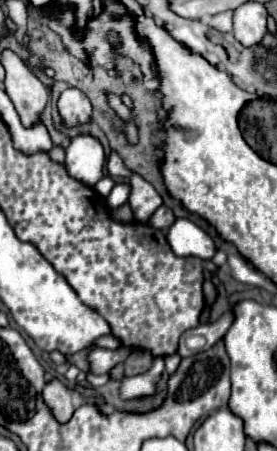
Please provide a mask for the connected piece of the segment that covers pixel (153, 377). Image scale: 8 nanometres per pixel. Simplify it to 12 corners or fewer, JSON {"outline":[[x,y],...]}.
{"outline":[[154,359],[146,373],[124,377],[124,401],[152,397],[164,371],[164,359]]}

